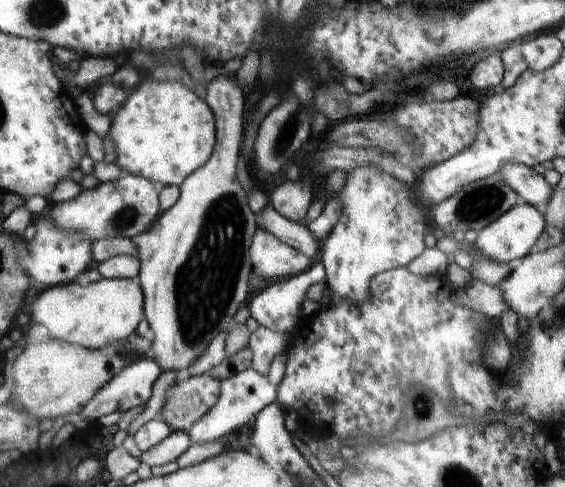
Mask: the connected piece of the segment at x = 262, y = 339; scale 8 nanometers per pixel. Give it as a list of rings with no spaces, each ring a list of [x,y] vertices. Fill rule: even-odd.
[[[258,326],[249,336],[249,348],[252,352],[252,369],[263,378],[269,374],[271,363],[276,355],[287,352],[292,332],[274,332]]]

